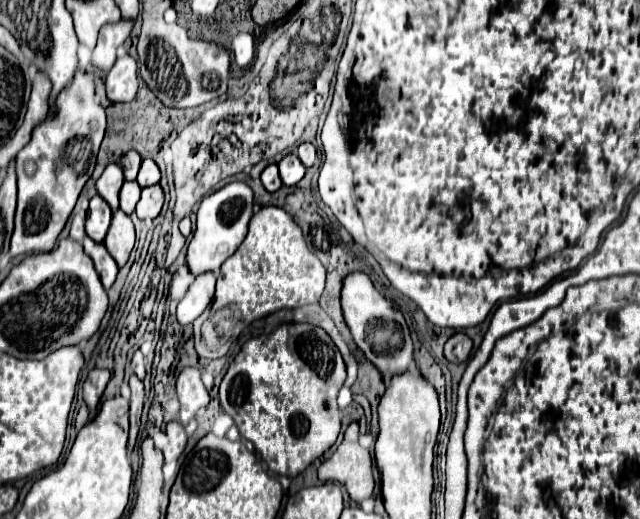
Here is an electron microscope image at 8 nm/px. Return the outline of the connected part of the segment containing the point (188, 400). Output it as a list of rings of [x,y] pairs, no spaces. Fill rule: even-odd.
[[[194,367],[182,369],[182,373],[176,379],[176,391],[180,399],[180,423],[186,425],[198,409],[206,407],[210,403],[210,395],[200,379],[200,371]]]

